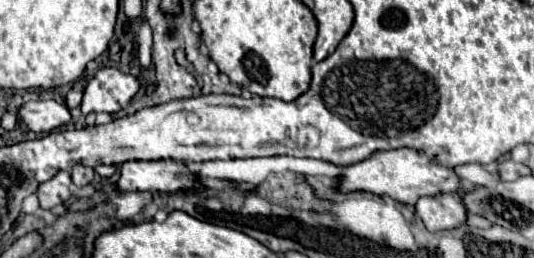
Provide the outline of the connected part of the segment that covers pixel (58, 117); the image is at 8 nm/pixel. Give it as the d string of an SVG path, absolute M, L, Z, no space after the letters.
M54 99L26 101L18 109L18 117L34 133L50 133L66 123L70 123L70 111L66 105L56 103Z

